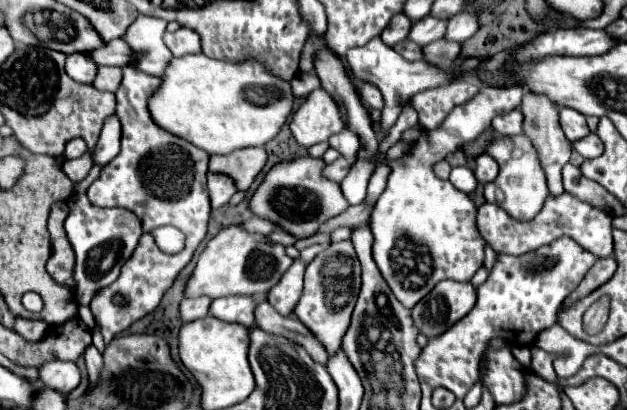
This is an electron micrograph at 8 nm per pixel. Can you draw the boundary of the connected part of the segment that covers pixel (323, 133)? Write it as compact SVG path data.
M324 89L312 91L306 101L296 109L290 131L302 147L312 147L326 141L330 135L340 133L344 123L340 119L338 105Z

